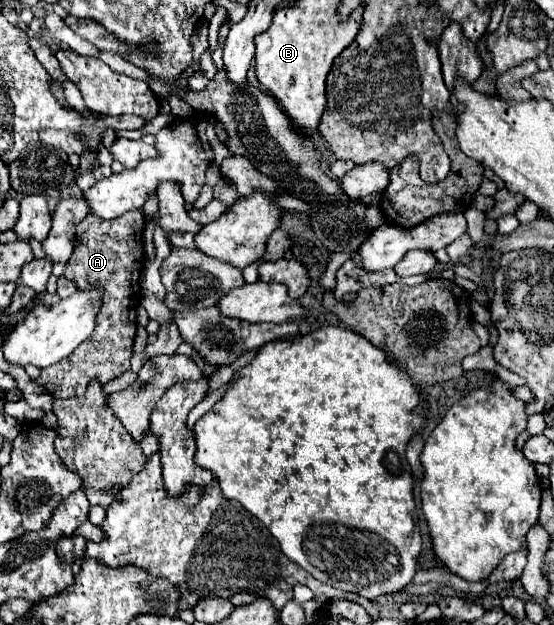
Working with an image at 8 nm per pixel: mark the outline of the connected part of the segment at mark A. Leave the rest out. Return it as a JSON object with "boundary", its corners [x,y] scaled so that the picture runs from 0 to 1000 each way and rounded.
{"boundary":[[[233,338],[211,350],[182,350],[175,344],[161,344],[139,360],[139,392],[121,421],[117,446],[139,453],[139,459],[146,462],[161,456],[182,456],[186,494],[175,504],[175,523],[168,530],[168,539],[150,546],[117,578],[81,587],[63,606],[63,613],[96,635],[139,635],[153,626],[164,606],[193,613],[233,590],[240,539],[247,530],[244,488],[251,488],[255,482],[251,443],[262,421],[258,360],[262,344],[255,338]]]}

